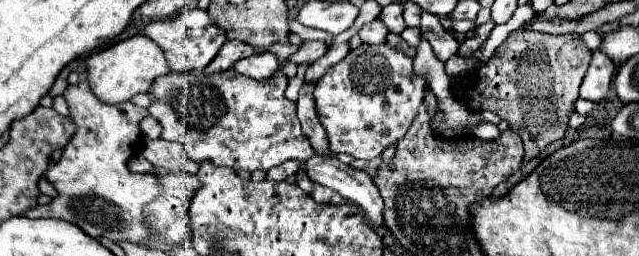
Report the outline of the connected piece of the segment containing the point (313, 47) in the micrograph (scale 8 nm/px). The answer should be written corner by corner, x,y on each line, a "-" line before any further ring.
304,41
302,47
290,57
292,63
306,63
308,57
324,57
328,53
328,45
322,41

